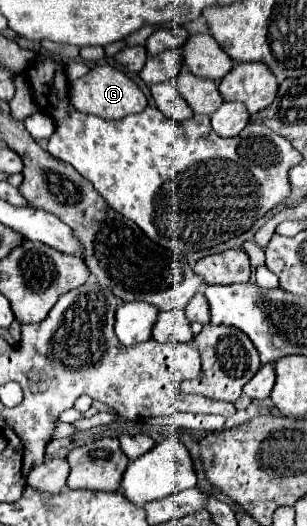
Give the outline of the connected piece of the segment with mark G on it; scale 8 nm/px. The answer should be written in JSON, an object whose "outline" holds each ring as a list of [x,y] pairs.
{"outline":[[[94,66],[88,70],[86,76],[70,82],[70,104],[84,114],[94,114],[106,120],[120,120],[128,114],[142,112],[146,108],[146,96],[144,92],[118,68],[114,66]]]}

